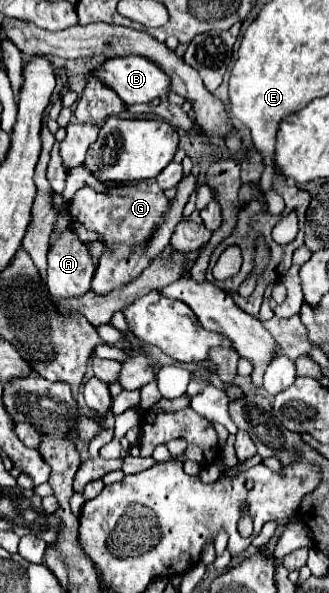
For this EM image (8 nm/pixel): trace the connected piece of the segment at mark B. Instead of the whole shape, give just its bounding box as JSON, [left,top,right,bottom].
[94,56,172,104]

